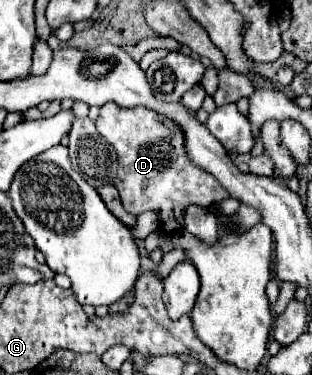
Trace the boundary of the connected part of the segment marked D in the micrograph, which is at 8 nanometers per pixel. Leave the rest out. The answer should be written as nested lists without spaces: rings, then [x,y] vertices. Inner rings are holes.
[[[108,102],[100,108],[96,130],[118,152],[120,168],[114,178],[114,186],[120,192],[124,208],[130,214],[160,210],[160,228],[166,234],[184,228],[184,210],[190,204],[212,206],[228,198],[228,192],[220,188],[218,180],[214,180],[210,172],[204,172],[186,160],[178,128],[174,128],[170,120],[164,120],[156,112],[146,108],[120,108],[118,104]]]

